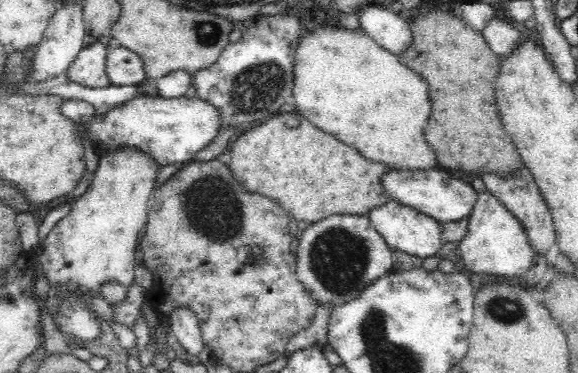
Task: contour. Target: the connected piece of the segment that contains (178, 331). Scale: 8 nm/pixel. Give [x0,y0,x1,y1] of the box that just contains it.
[166,309,206,357]

